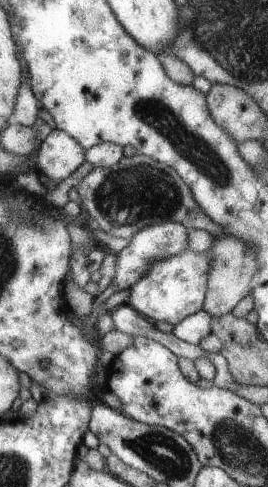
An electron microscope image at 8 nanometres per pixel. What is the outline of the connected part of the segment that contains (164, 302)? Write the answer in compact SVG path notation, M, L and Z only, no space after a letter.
M188 248L179 255L154 263L150 272L130 289L127 304L153 323L170 322L176 326L188 315L203 310L209 270L209 252L195 253Z

